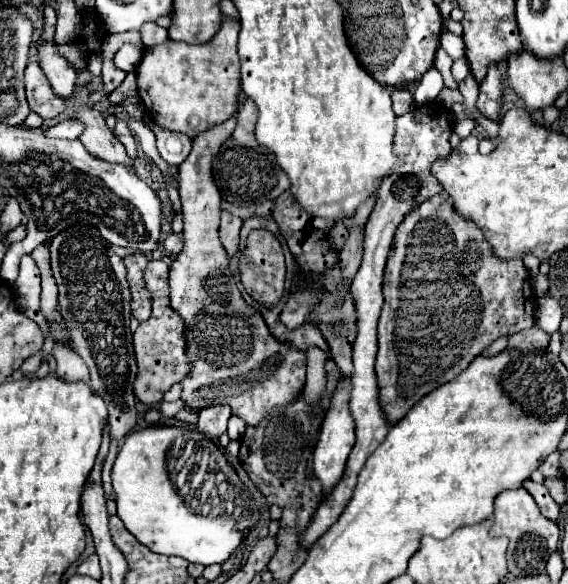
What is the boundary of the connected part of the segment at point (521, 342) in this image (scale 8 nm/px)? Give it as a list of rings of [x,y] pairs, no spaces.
[[[531,327],[521,333],[515,333],[509,337],[509,343],[507,343],[507,347],[519,349],[519,351],[539,351],[539,349],[547,349],[547,345],[549,345],[549,335],[539,327]]]

